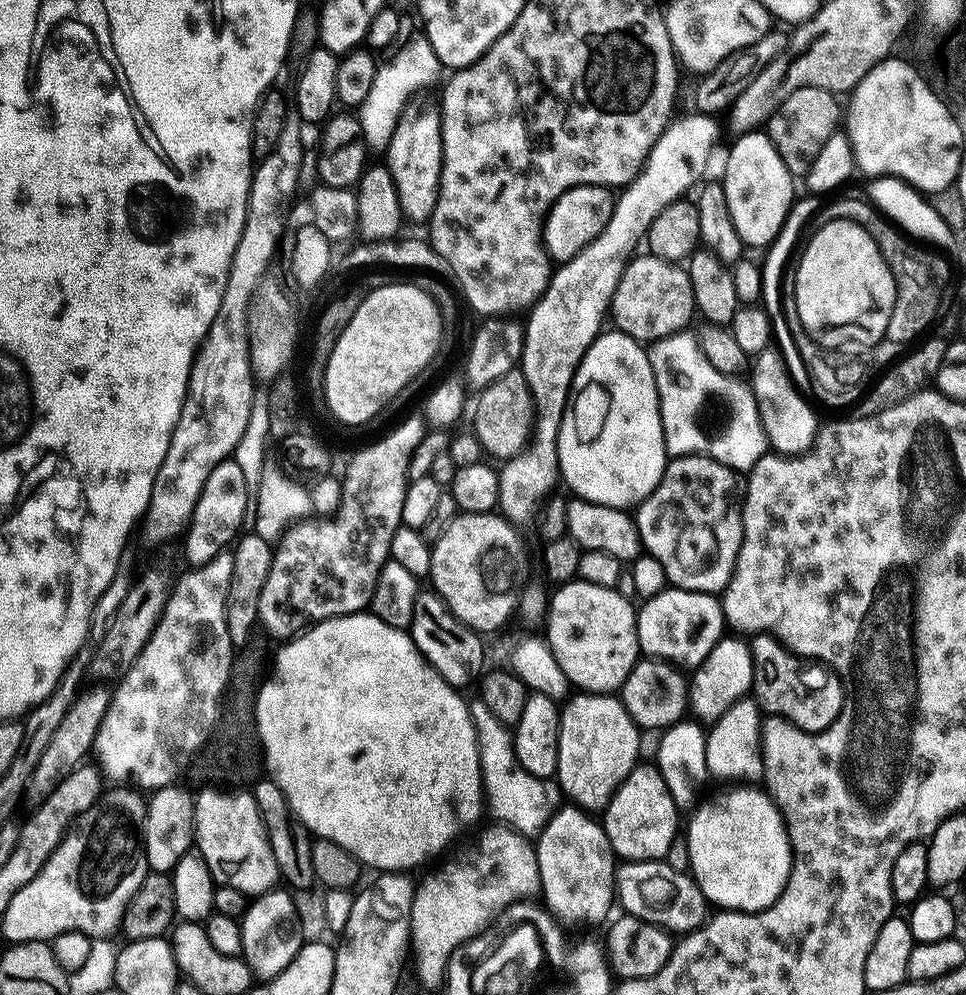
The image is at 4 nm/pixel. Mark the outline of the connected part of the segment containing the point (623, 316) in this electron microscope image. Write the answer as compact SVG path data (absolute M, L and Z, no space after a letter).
M651 254L643 255L629 260L624 267L622 278L612 295L610 316L616 319L615 327L630 338L655 342L675 332L685 331L693 323L696 299L692 297L688 273L679 263Z

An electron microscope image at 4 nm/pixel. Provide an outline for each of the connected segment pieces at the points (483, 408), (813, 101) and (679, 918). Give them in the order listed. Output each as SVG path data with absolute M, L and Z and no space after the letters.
M513 370L502 374L493 384L479 393L476 400L476 425L474 431L485 453L497 456L500 462L507 462L528 447L536 418L532 406L532 395L523 371Z
M803 88L788 93L786 102L778 106L778 110L768 120L766 135L778 150L786 170L794 178L807 177L812 163L826 146L826 142L838 131L839 122L842 120L842 104L833 93L821 88Z
M634 860L617 863L614 896L619 907L621 904L624 907L621 909L627 915L643 920L646 924L657 924L659 928L672 934L696 931L701 924L705 923L710 912L708 901L704 899L702 890L691 875L688 872L675 872L664 860Z

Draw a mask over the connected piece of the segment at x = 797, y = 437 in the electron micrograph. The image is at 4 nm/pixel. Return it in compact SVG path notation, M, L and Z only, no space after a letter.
M775 346L763 348L760 352L755 353L750 364L751 368L750 387L760 411L760 421L764 432L768 435L769 445L777 453L785 456L798 456L801 452L807 452L816 441L818 423L816 424L816 416L812 413L811 406L796 393L783 354Z

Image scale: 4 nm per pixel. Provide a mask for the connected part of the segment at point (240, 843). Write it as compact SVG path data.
M208 786L205 792L196 792L196 827L194 829L194 844L200 857L206 862L213 881L217 885L224 885L255 898L262 892L275 889L280 876L280 867L276 865L276 859L272 853L272 847L264 833L264 824L260 821L256 799L251 791L223 792L223 787Z

